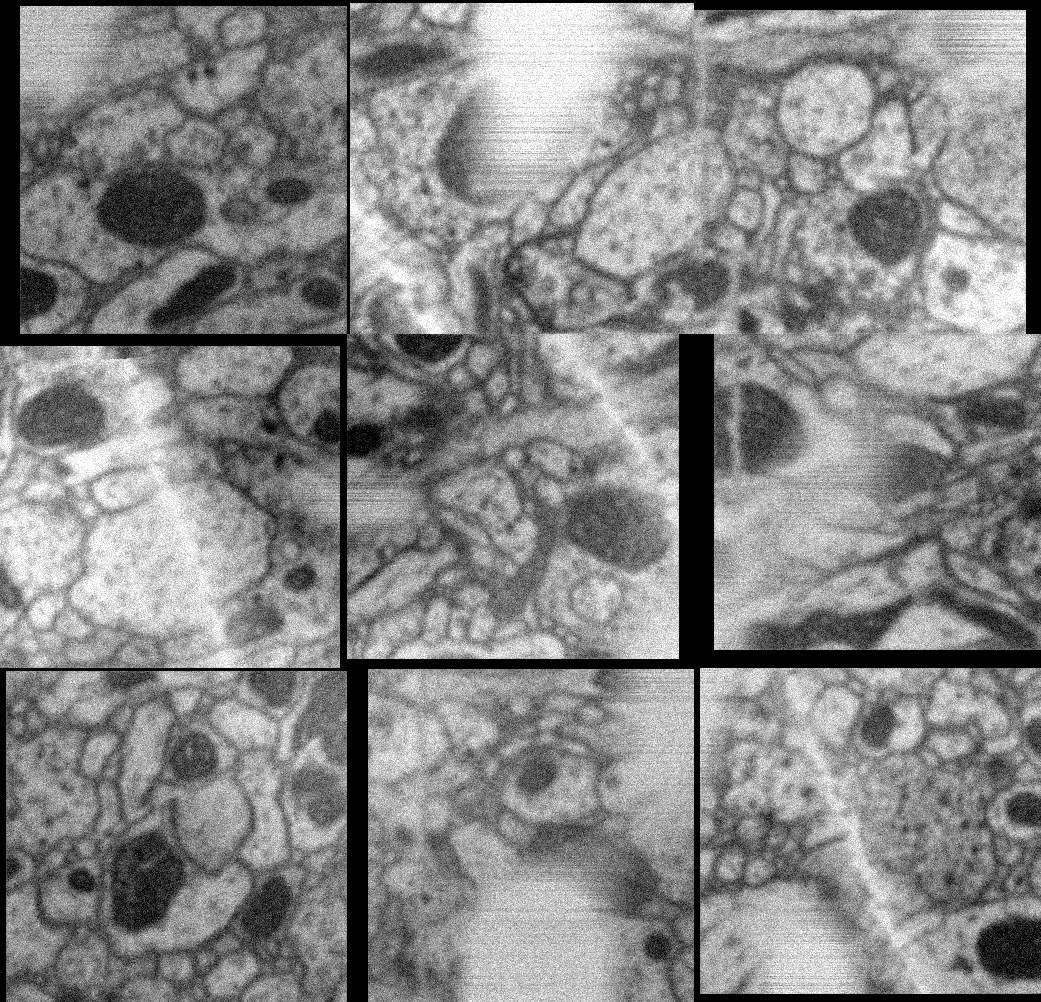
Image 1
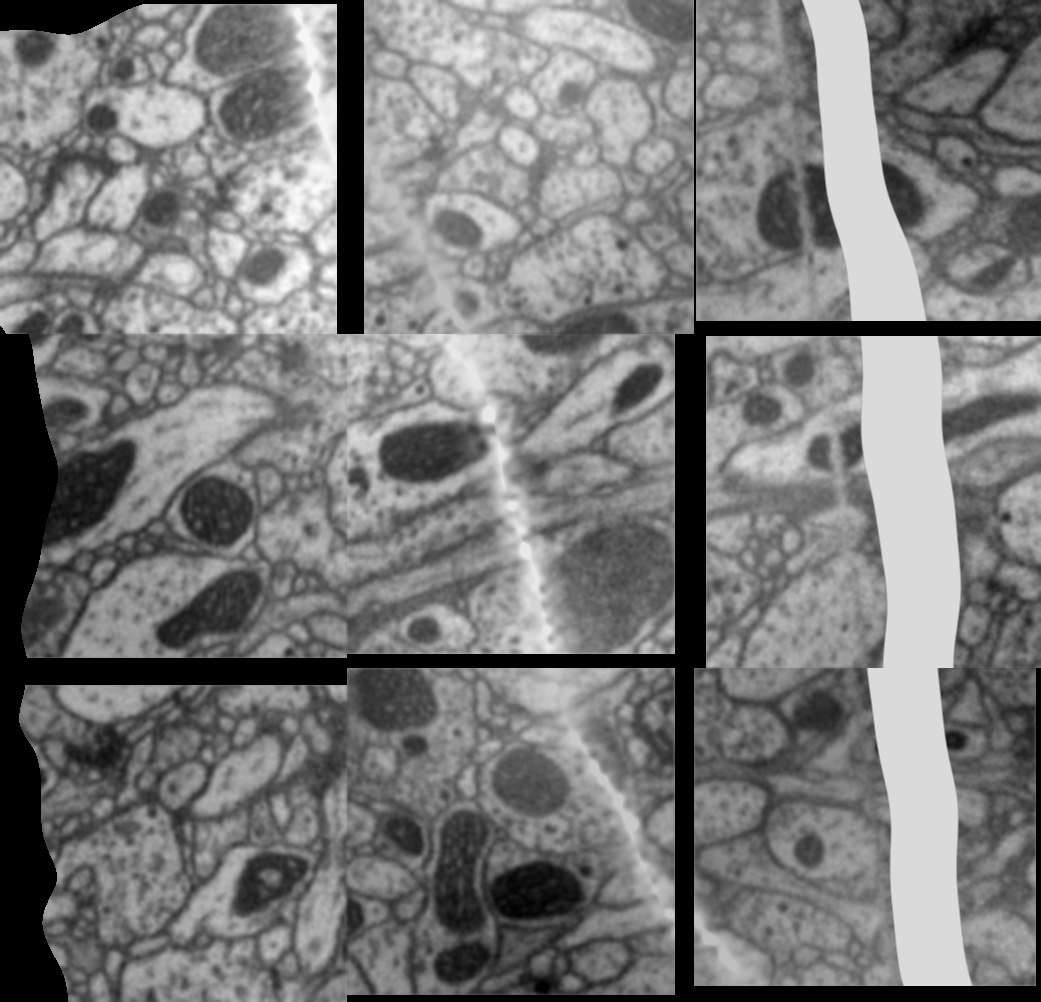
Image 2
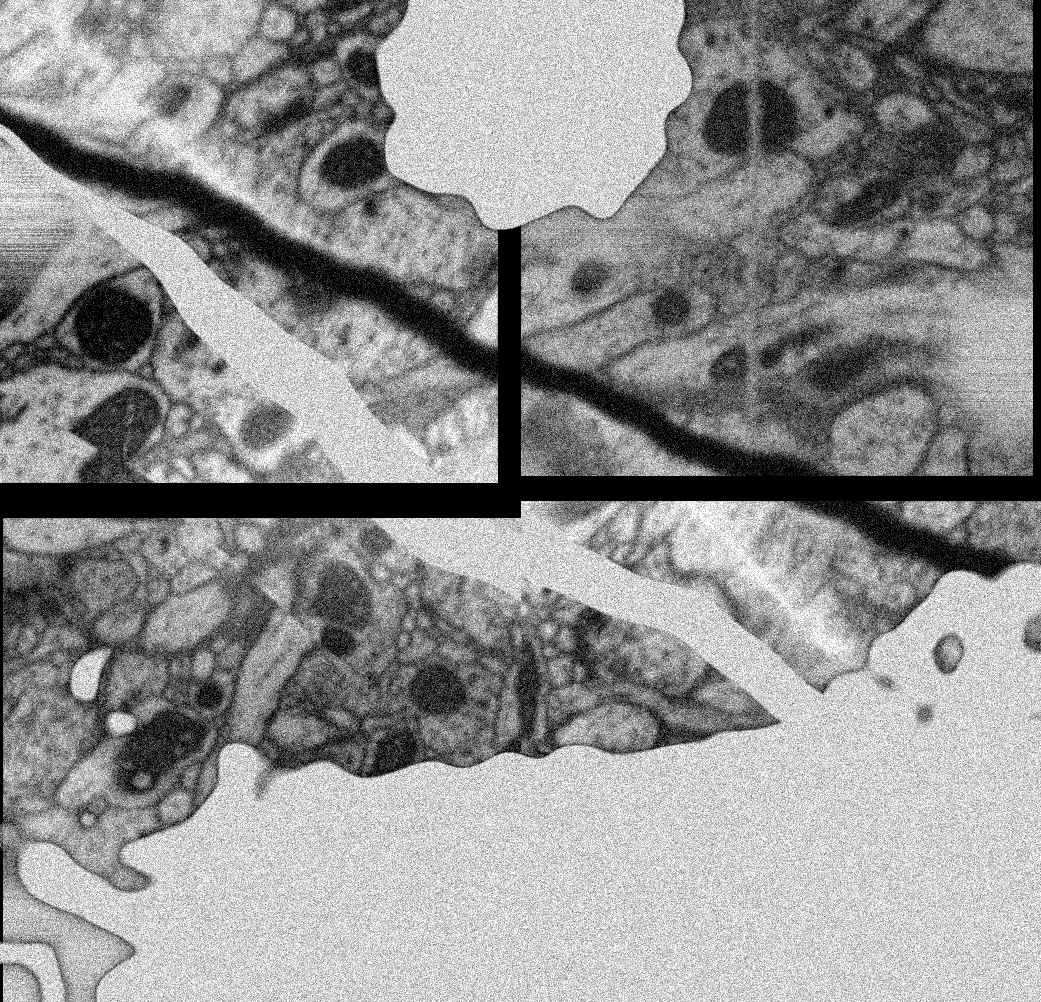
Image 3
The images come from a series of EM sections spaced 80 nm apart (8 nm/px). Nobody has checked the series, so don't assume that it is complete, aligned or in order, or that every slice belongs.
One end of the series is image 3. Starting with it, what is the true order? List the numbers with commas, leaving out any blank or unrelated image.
3, 2, 1

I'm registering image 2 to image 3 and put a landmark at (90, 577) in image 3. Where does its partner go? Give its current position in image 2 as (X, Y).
(159, 736)

